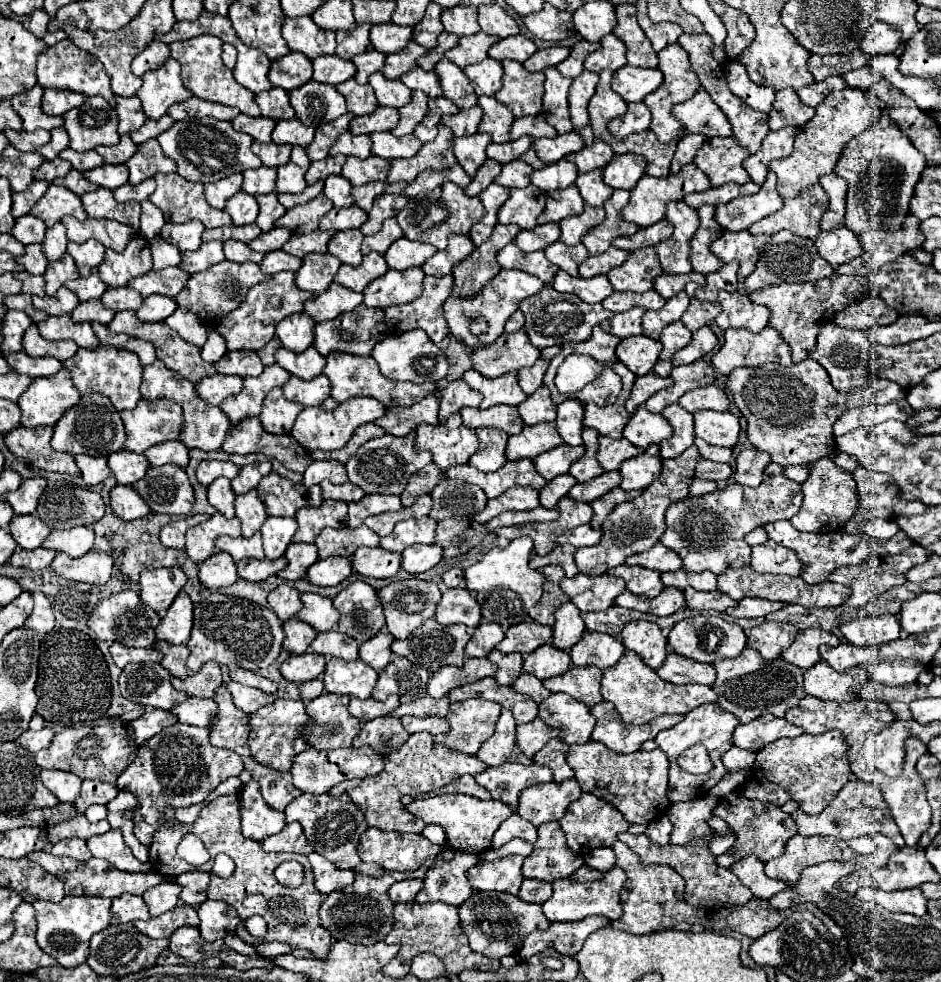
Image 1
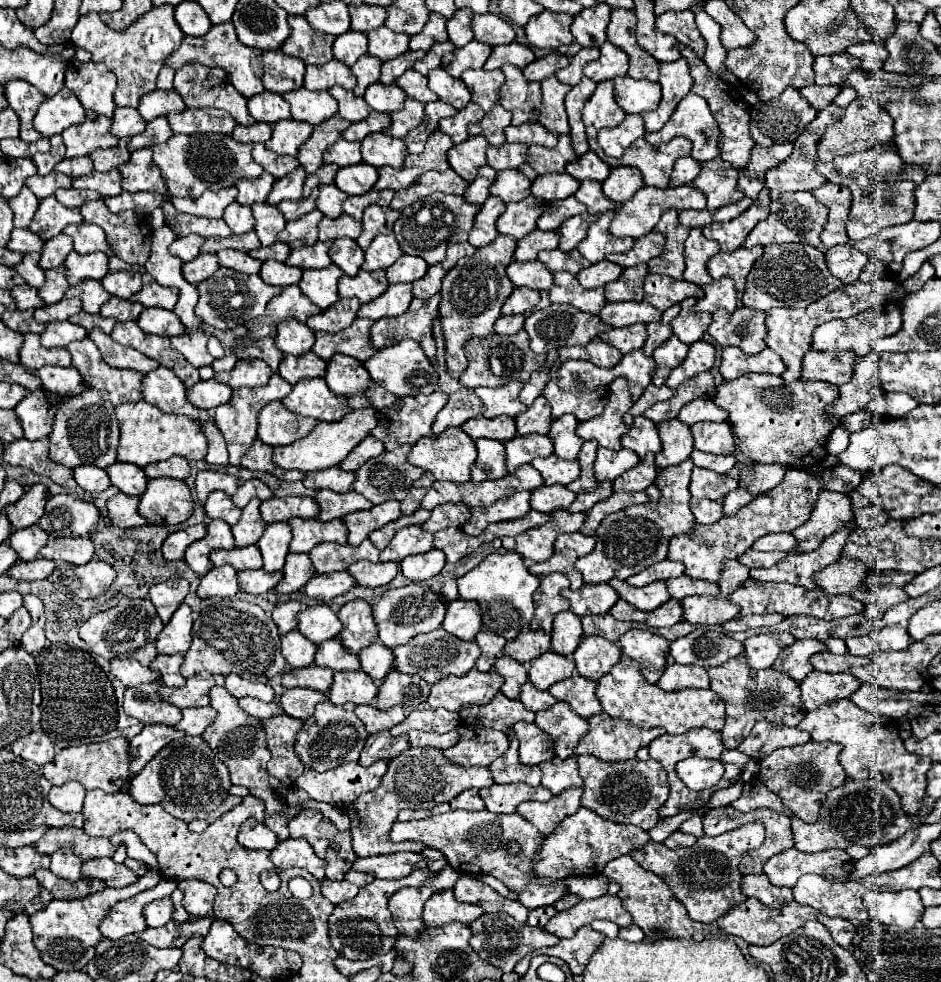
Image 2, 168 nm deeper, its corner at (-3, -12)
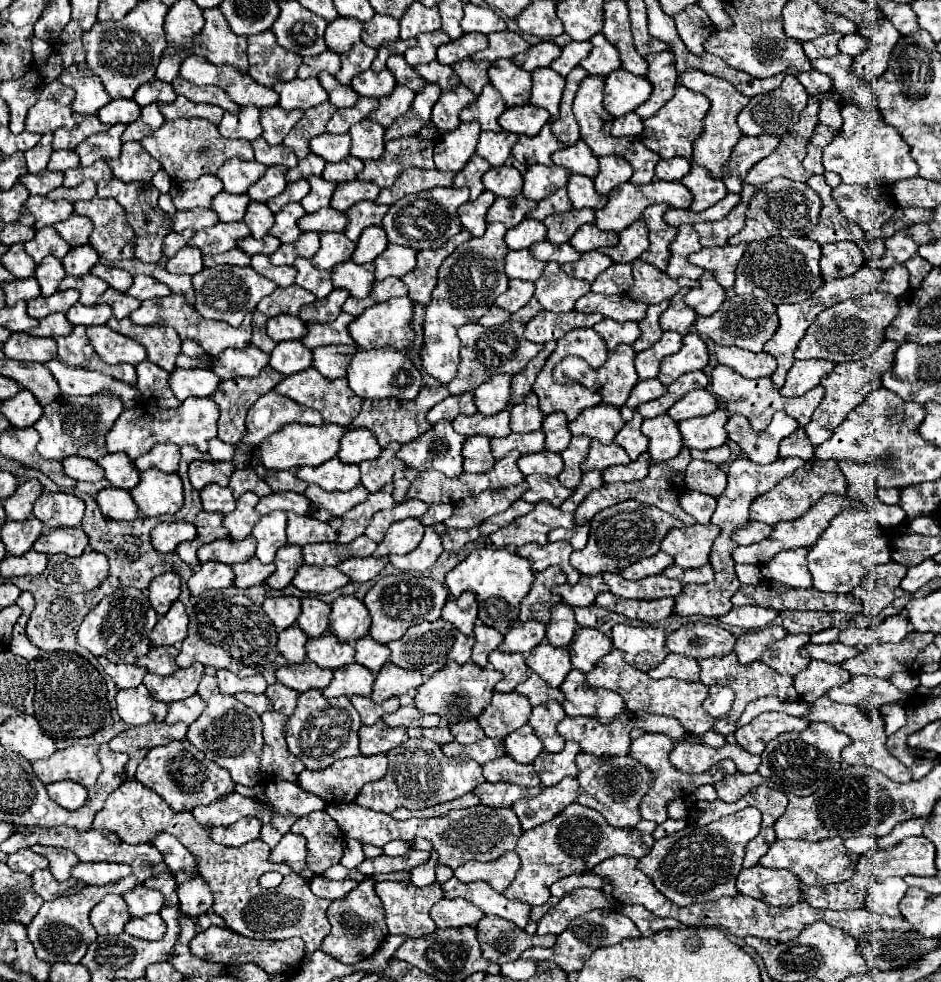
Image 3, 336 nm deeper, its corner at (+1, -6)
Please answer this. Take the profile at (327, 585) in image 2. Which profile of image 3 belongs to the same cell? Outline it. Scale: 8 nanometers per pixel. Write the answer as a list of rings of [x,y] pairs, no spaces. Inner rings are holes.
[[[301,565],[293,577],[293,585],[307,593],[331,593],[349,583],[349,577],[343,575],[337,567],[313,567]]]

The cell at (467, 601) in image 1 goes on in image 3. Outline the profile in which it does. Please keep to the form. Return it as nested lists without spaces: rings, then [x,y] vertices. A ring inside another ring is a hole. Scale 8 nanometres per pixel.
[[[463,593],[457,599],[447,599],[441,617],[453,623],[463,635],[473,635],[473,625],[477,619],[477,601],[473,593]]]

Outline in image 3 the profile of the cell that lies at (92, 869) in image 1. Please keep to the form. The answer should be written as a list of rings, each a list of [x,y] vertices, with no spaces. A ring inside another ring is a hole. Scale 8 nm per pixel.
[[[47,869],[35,871],[31,875],[31,879],[33,879],[35,893],[41,895],[45,901],[53,901],[53,899],[57,899],[61,895],[69,895],[69,893],[79,893],[85,887],[85,883],[81,883],[81,881],[77,881],[73,877],[69,877],[63,883],[59,883],[59,881],[53,879],[53,875]]]

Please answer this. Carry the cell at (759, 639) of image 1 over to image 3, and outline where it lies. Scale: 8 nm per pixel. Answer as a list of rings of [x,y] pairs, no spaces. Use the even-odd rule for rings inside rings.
[[[767,625],[763,629],[743,633],[741,637],[737,637],[737,643],[735,643],[735,653],[737,653],[739,663],[747,665],[747,663],[757,661],[769,643],[783,639],[785,635],[787,631],[777,625]]]

